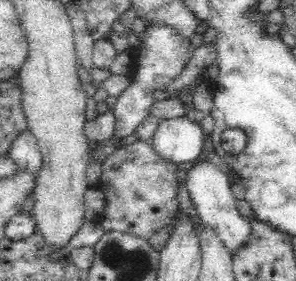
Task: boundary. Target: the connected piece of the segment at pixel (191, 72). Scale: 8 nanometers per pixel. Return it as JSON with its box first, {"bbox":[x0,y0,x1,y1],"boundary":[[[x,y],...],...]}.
{"bbox":[165,41,217,98],"boundary":[[[215,41],[206,44],[200,43],[194,49],[184,71],[165,87],[166,95],[174,98],[182,87],[194,85],[198,81],[198,77],[202,75],[202,72],[215,61],[216,56],[217,47],[215,46]]]}

